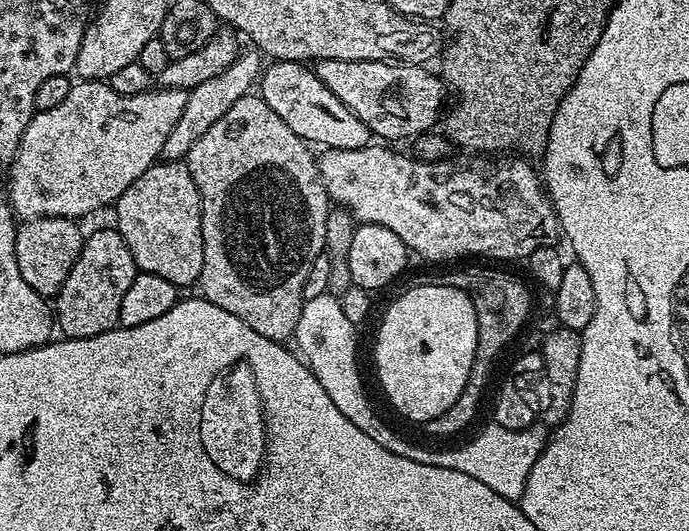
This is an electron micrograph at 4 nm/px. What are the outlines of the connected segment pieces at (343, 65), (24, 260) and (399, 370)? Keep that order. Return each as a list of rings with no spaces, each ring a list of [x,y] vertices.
[[[318,60],[314,64],[314,71],[322,86],[326,86],[326,90],[330,90],[330,94],[334,94],[334,98],[338,98],[342,106],[358,114],[358,118],[366,122],[373,137],[381,136],[384,139],[381,141],[384,142],[408,139],[411,141],[431,133],[435,124],[437,127],[446,104],[446,85],[435,71],[427,72],[428,70],[419,64],[402,64],[387,60]]]
[[[40,216],[38,219],[23,221],[15,236],[15,254],[18,270],[30,288],[45,298],[55,297],[66,275],[73,269],[74,262],[84,245],[84,232],[75,219],[67,216]]]
[[[442,282],[436,284],[420,284],[417,288],[408,288],[388,309],[384,312],[384,317],[380,320],[380,329],[376,332],[376,376],[380,379],[380,384],[384,387],[384,392],[388,395],[388,400],[405,416],[408,420],[419,420],[425,422],[438,418],[444,411],[450,410],[454,406],[455,400],[462,394],[463,387],[466,386],[467,379],[470,378],[471,364],[475,361],[475,347],[478,346],[478,322],[475,320],[474,306],[471,305],[470,298],[462,290],[454,286],[446,286]]]

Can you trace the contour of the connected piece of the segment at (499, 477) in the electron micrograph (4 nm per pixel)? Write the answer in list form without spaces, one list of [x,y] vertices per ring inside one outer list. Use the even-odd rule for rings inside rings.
[[[539,420],[532,423],[530,428],[522,430],[509,430],[495,422],[488,424],[480,434],[460,446],[446,450],[432,448],[428,453],[428,465],[432,468],[453,469],[456,473],[467,474],[470,478],[475,478],[490,487],[490,490],[500,497],[513,502],[519,501],[534,462],[541,456],[550,439],[549,427]]]

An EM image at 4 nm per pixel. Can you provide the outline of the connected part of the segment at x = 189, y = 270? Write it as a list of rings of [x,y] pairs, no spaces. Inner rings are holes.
[[[161,159],[152,164],[142,174],[138,174],[138,178],[130,182],[130,186],[126,186],[124,193],[116,199],[114,211],[116,211],[114,227],[122,234],[140,272],[158,274],[158,278],[166,278],[166,282],[177,286],[195,285],[199,281],[200,271],[204,265],[202,214],[198,186],[194,186],[194,178],[187,163]]]

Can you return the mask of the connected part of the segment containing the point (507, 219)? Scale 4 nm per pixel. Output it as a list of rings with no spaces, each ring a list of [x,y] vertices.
[[[369,146],[366,148],[359,148],[358,150],[338,150],[337,148],[330,148],[324,151],[321,151],[318,156],[318,167],[320,170],[320,180],[324,183],[324,189],[328,191],[328,198],[329,201],[333,205],[339,206],[344,208],[348,211],[353,218],[353,221],[362,223],[362,224],[373,224],[374,226],[386,226],[386,230],[394,230],[394,234],[398,234],[398,238],[402,238],[402,242],[404,243],[409,250],[413,253],[416,252],[420,256],[425,256],[428,260],[452,260],[448,262],[456,262],[459,256],[489,256],[489,261],[492,262],[504,262],[500,260],[520,260],[523,261],[531,252],[534,250],[538,250],[539,248],[543,248],[545,246],[551,245],[553,243],[552,240],[555,236],[558,236],[558,221],[556,218],[556,210],[552,207],[552,201],[546,191],[545,185],[542,183],[541,177],[538,175],[537,169],[536,172],[534,169],[531,168],[529,161],[527,159],[521,158],[519,155],[516,154],[504,154],[501,155],[499,158],[472,158],[472,161],[469,164],[463,164],[460,160],[452,160],[453,158],[445,158],[442,160],[421,160],[419,158],[413,158],[411,155],[403,156],[400,152],[391,152],[391,147],[388,146],[380,146],[384,148],[375,148],[375,146]]]

